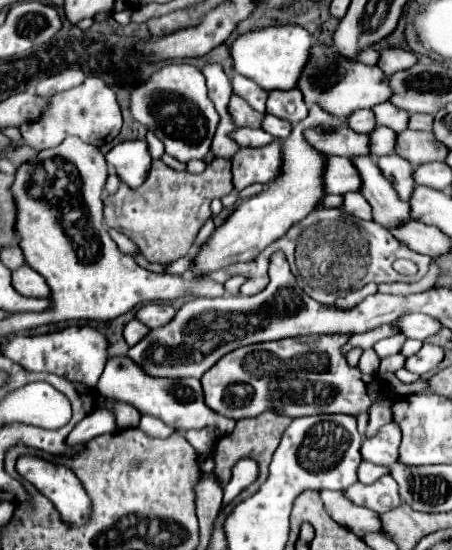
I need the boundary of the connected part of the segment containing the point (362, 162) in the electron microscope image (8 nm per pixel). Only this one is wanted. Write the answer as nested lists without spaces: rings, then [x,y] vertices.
[[[352,158],[352,162],[362,176],[362,196],[374,210],[374,222],[386,226],[386,230],[394,230],[398,228],[398,224],[412,220],[410,204],[400,200],[390,180],[382,176],[382,170],[378,168],[374,158]]]

